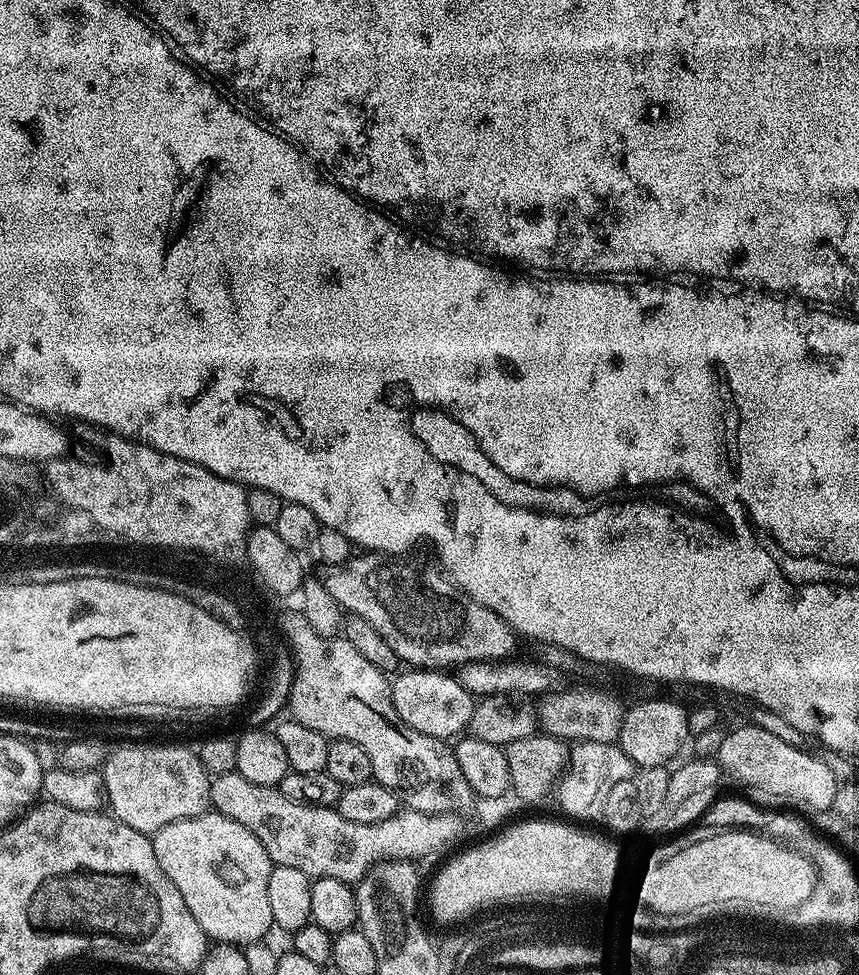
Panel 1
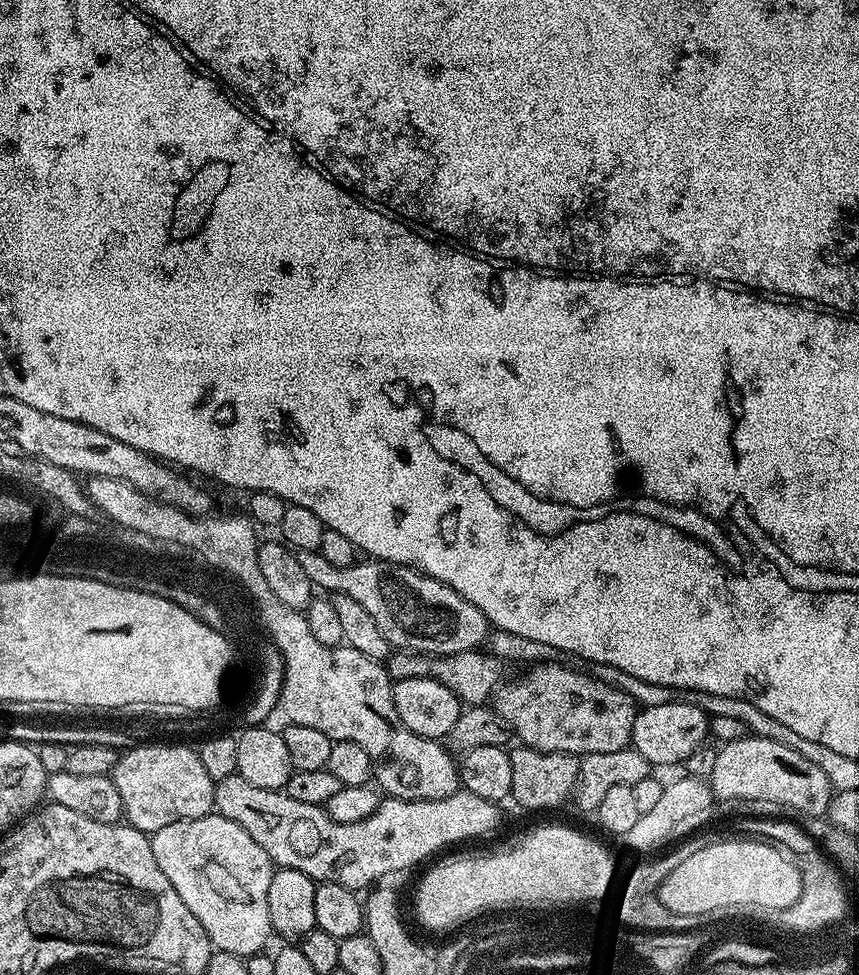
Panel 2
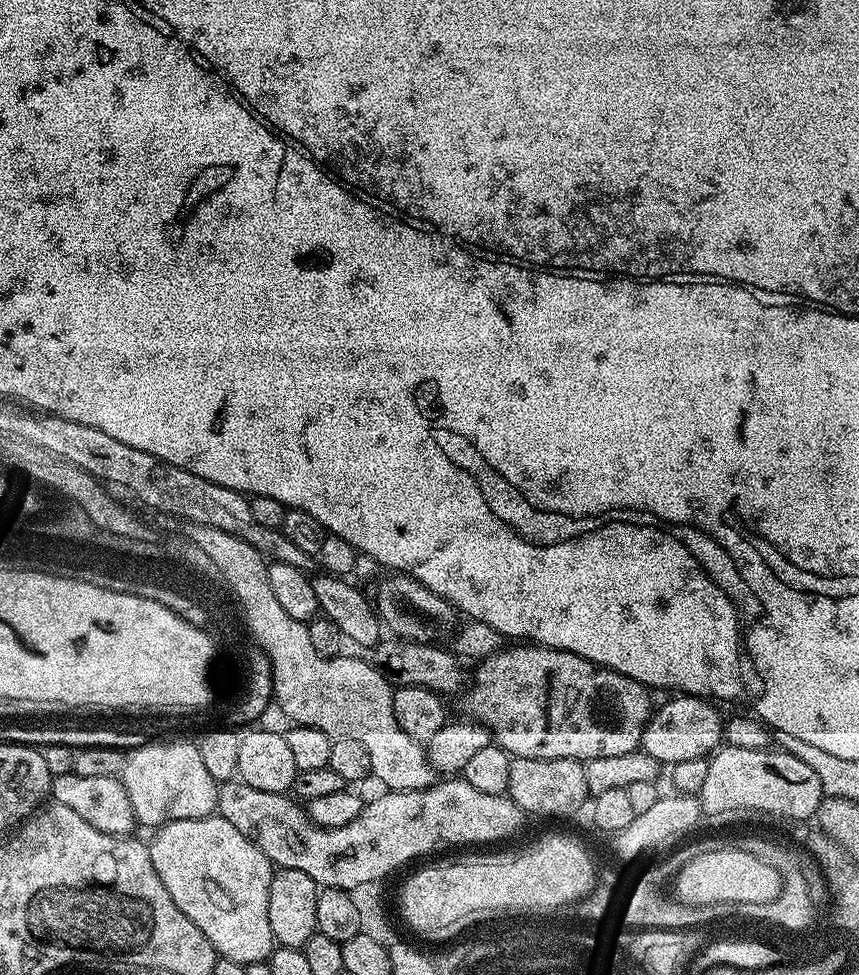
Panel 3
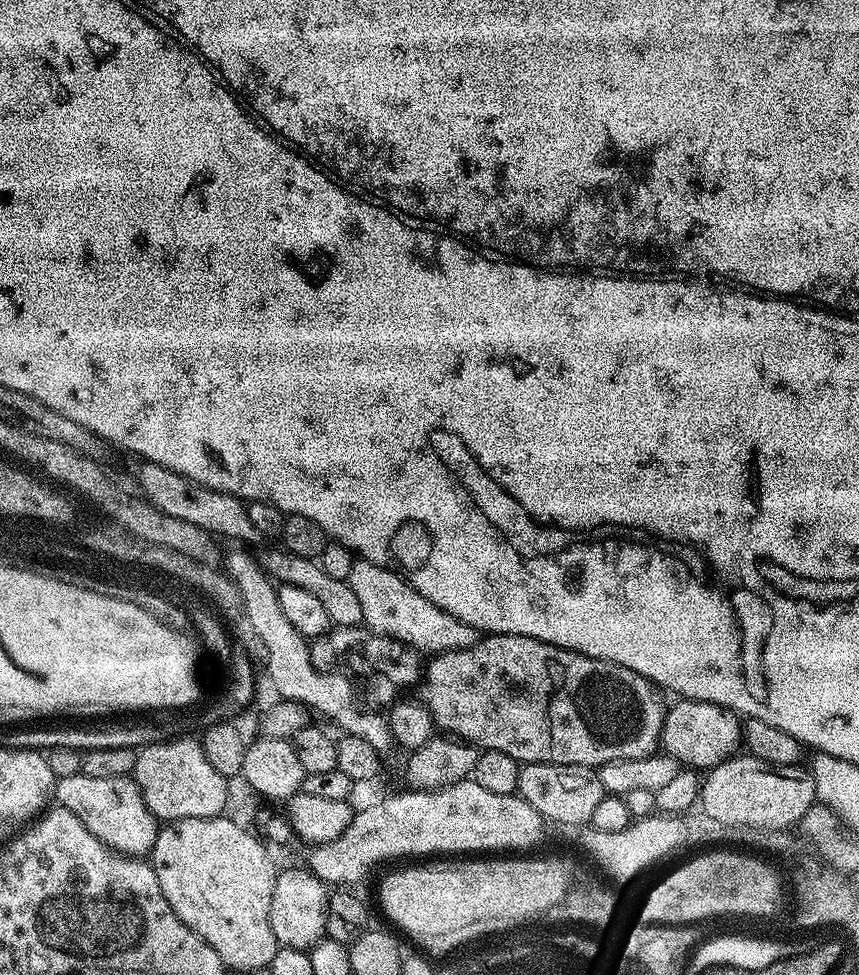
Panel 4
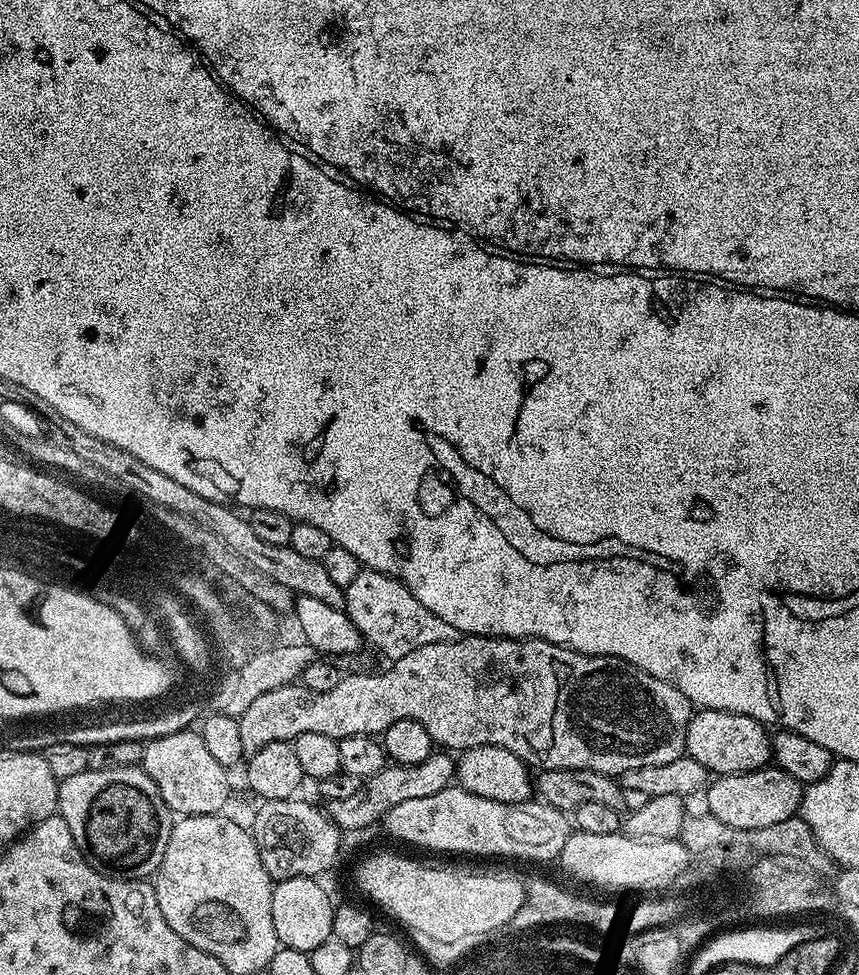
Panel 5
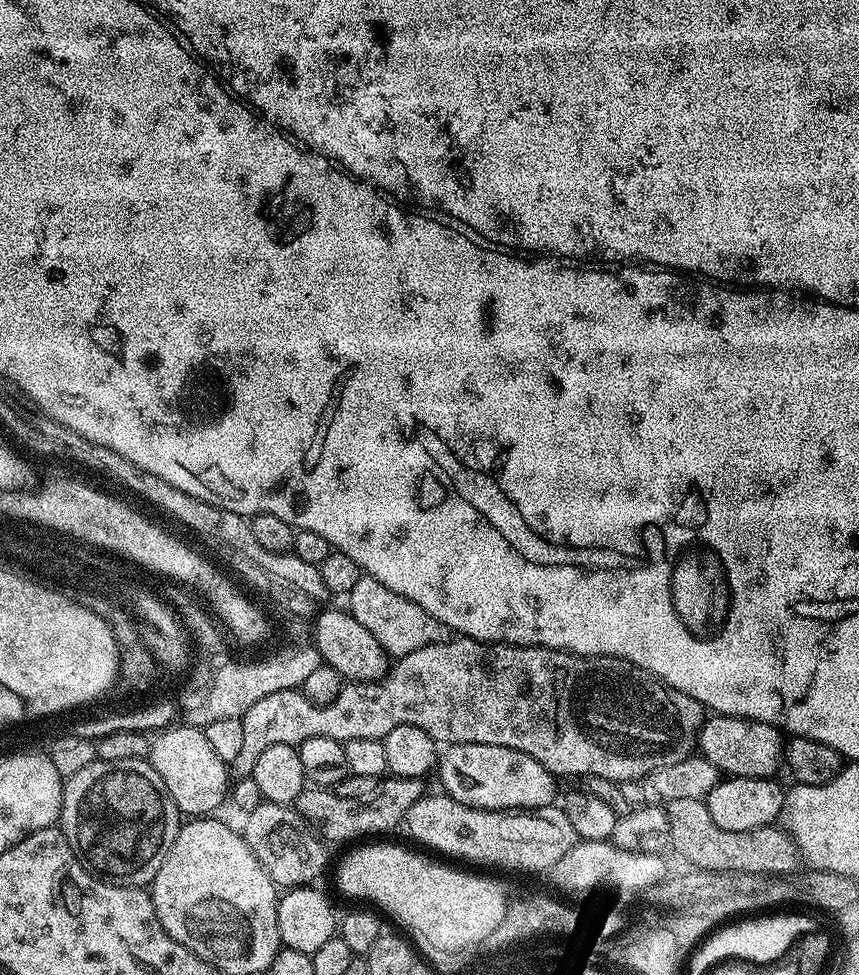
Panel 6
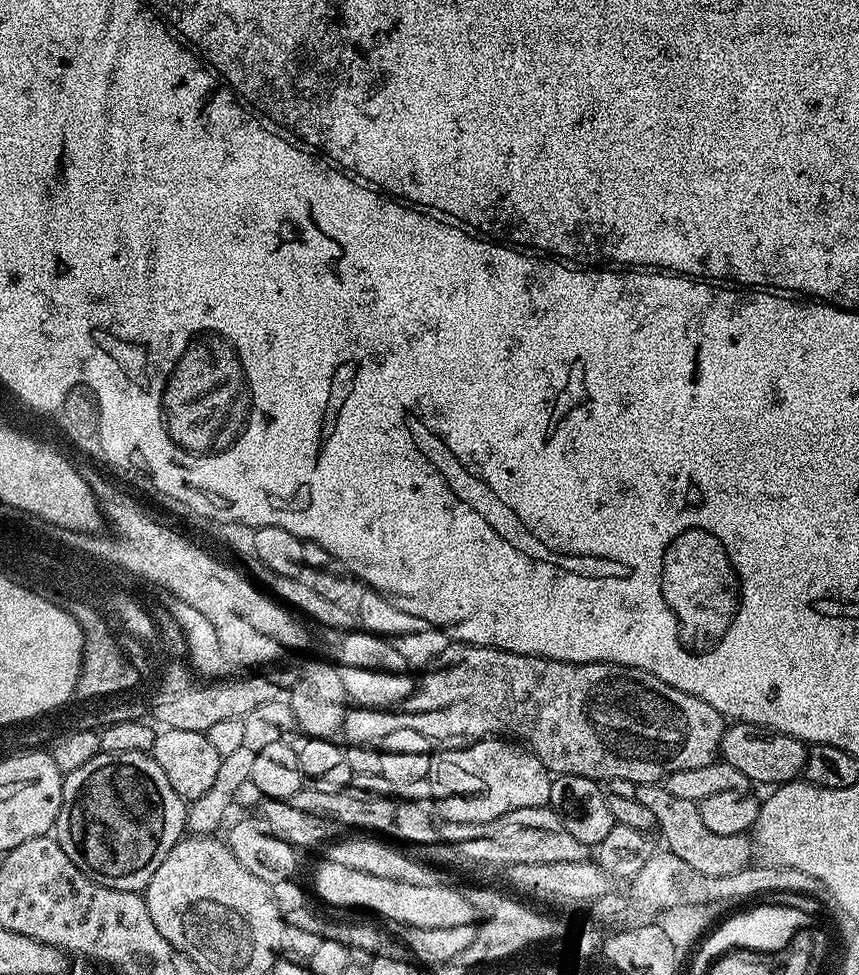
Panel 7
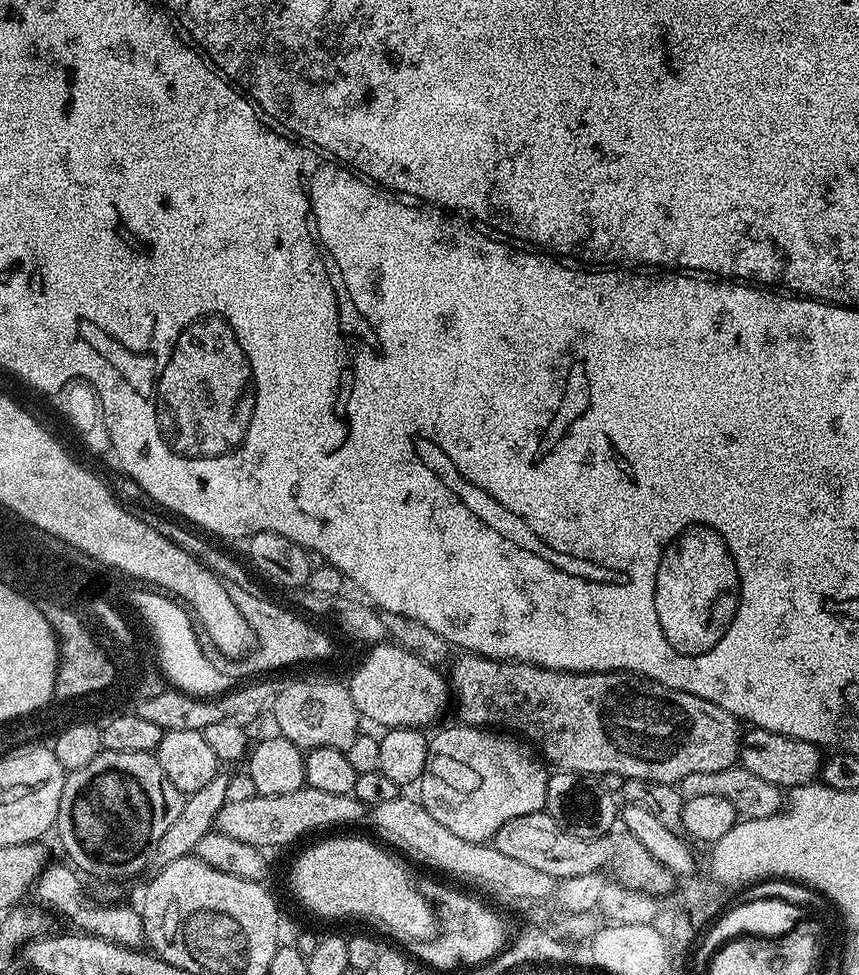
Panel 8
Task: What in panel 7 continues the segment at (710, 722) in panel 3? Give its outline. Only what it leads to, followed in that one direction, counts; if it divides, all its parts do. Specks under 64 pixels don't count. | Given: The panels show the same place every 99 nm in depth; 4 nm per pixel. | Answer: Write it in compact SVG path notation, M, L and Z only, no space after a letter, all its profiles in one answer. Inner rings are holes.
M732 722L725 727L722 734L720 756L723 763L734 766L734 770L742 770L744 777L753 785L779 786L789 784L803 773L808 748L803 740L795 740L793 736L781 736L760 724Z

